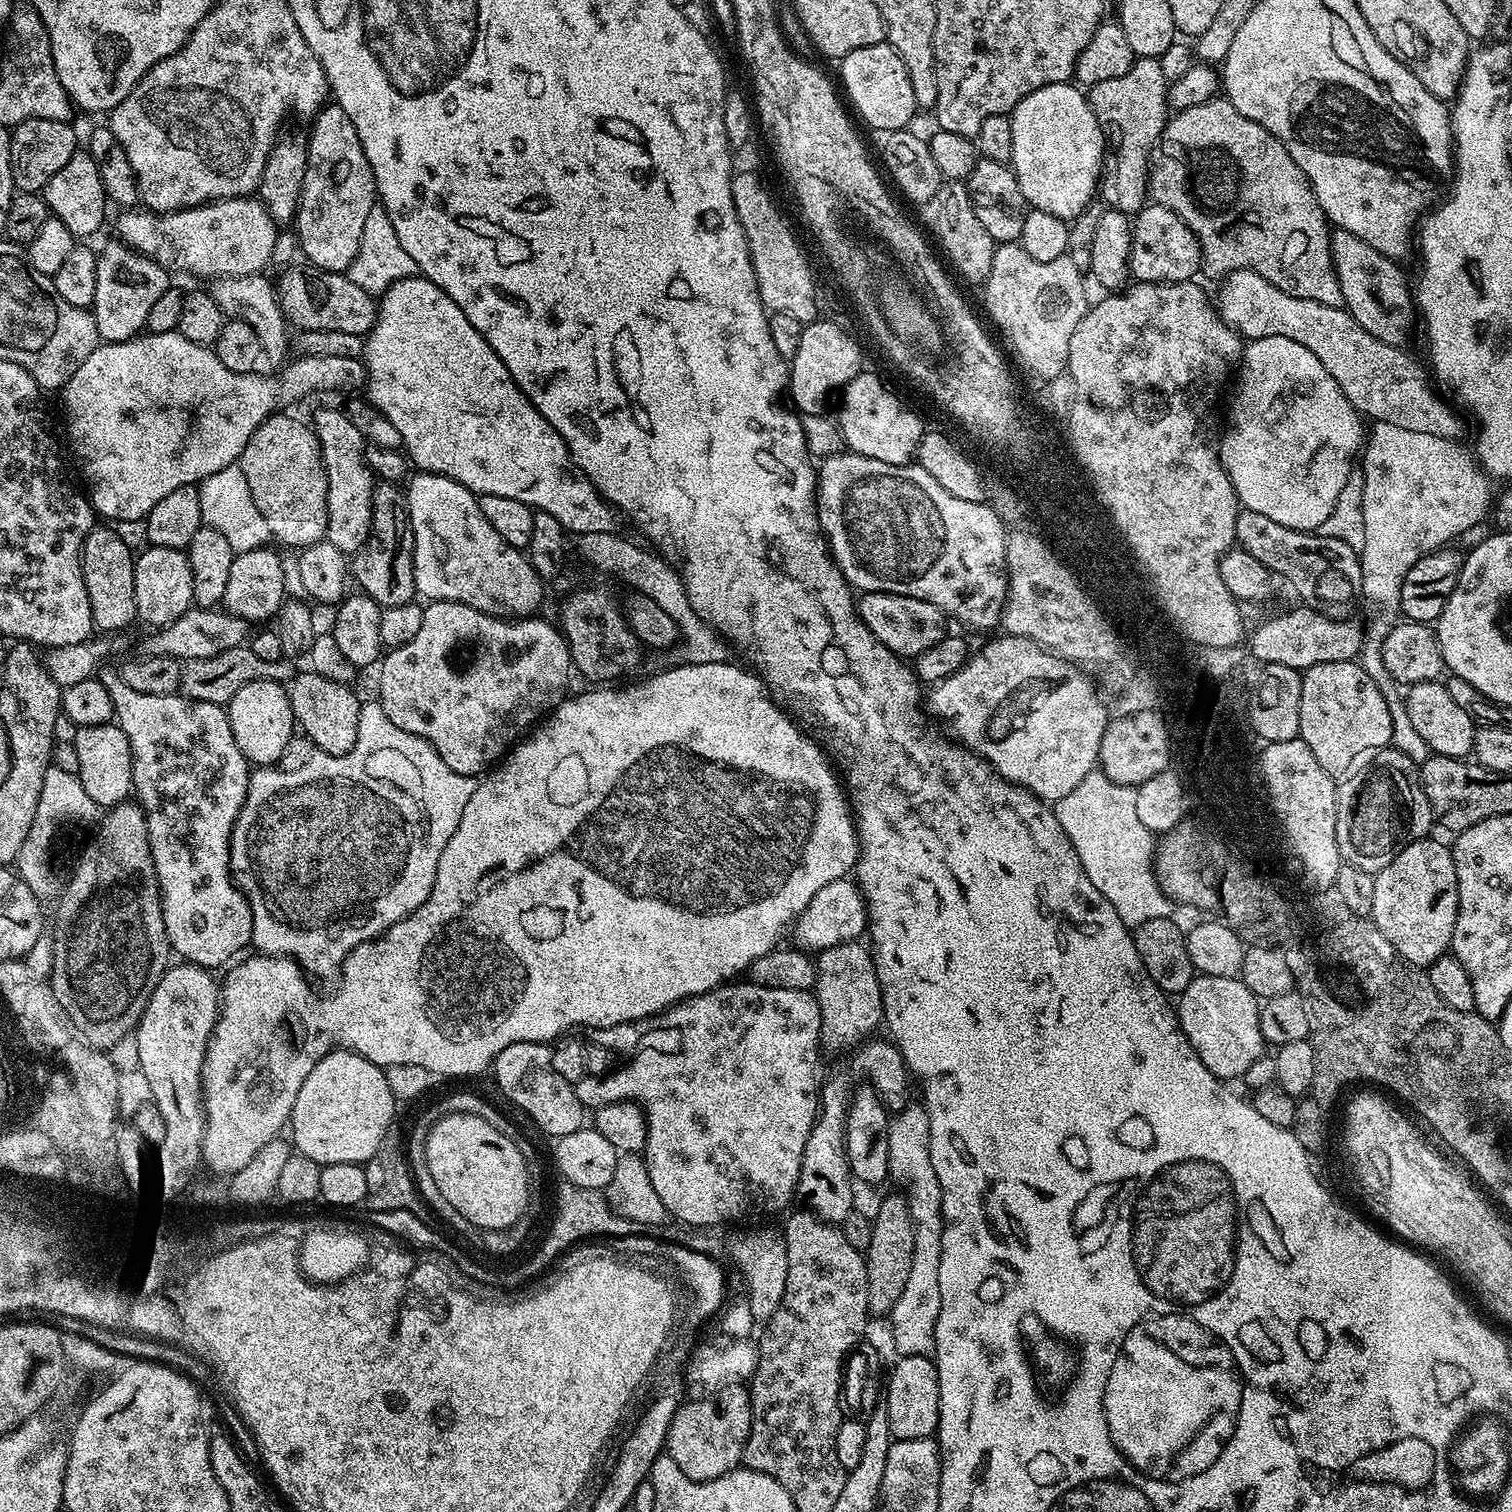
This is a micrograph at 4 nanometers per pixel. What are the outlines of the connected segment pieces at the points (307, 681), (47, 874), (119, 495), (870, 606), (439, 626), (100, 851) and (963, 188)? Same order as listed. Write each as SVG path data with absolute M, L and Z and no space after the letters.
M300 670L292 677L287 690L292 703L292 715L299 731L310 737L319 751L331 756L341 756L354 750L362 700L351 692L353 689L349 685L339 684L311 670Z
M55 766L46 770L46 782L42 782L42 798L38 798L38 810L34 814L34 826L30 826L30 834L26 834L26 842L22 842L22 850L14 864L20 876L34 890L34 894L47 898L52 892L52 843L56 840L56 831L71 816L88 816L97 811L96 804L86 794L79 775L67 773Z
M178 330L166 334L141 334L117 344L107 342L97 344L95 350L90 354L90 358L86 358L86 362L82 362L82 366L78 366L78 370L74 370L74 374L66 381L62 389L64 416L68 419L68 444L72 447L77 462L80 463L80 472L84 475L85 482L88 483L86 495L91 500L97 517L104 519L105 516L108 519L105 521L108 522L116 522L112 520L143 521L148 512L154 510L154 506L158 506L158 502L162 502L162 498L166 498L166 494L174 494L174 490L178 490L178 486L199 485L201 480L210 478L210 474L218 474L218 470L237 463L242 450L246 450L246 442L250 442L250 434L254 434L254 430L267 416L275 416L281 410L291 409L288 408L291 404L296 404L299 400L314 395L315 392L344 392L347 388L356 388L360 383L361 387L365 383L366 369L363 359L305 355L301 355L299 359L293 364L290 362L281 367L277 371L281 371L277 376L260 376L259 371L226 370L226 366L222 366L222 362L216 357L216 353L211 347L190 342Z
M866 592L859 597L858 611L861 622L868 627L870 634L874 634L882 646L905 658L921 656L946 634L944 611L922 598L889 592Z
M431 601L424 608L418 634L379 661L382 710L394 726L430 742L450 770L475 777L487 773L533 725L555 712L570 692L568 675L573 675L574 665L568 641L553 621L552 625L536 619L491 616L458 602Z
M125 802L116 804L103 813L100 825L96 828L96 833L92 836L92 841L85 846L80 857L76 860L76 865L72 868L72 877L68 880L68 885L64 888L64 893L60 896L60 901L56 904L56 925L51 925L50 935L54 946L54 962L52 963L52 975L50 983L58 1002L70 1016L70 1020L78 1030L86 1034L86 1039L90 1046L99 1050L110 1050L119 1040L125 1039L140 1023L140 1015L146 1010L146 1006L152 997L152 991L158 986L158 982L170 967L170 959L173 950L168 944L166 934L166 922L162 918L162 898L160 897L160 883L158 874L154 870L154 858L150 850L150 838L148 837L148 827L144 817L144 809L136 802Z
M962 180L941 183L936 206L936 236L944 247L943 255L946 260L948 255L947 263L953 269L956 267L968 280L977 280L977 282L987 280L998 244L990 238L990 234L986 234L986 226L978 222L978 214L974 214L972 199L968 196L967 183Z

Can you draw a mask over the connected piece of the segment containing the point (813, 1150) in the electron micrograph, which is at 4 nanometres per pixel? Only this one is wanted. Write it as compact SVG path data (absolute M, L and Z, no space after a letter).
M840 1080L823 1081L818 1092L818 1115L812 1123L810 1138L806 1138L806 1150L802 1150L802 1170L798 1174L796 1196L804 1199L803 1207L811 1210L821 1220L837 1226L843 1225L846 1214L854 1211L852 1184L854 1177L848 1168L844 1149L844 1127L848 1114L850 1088Z

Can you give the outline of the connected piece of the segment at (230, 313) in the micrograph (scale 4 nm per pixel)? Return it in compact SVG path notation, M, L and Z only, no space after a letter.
M267 275L254 276L225 276L211 281L210 294L214 302L224 311L230 320L245 320L258 334L260 350L265 361L280 366L285 363L284 355L288 352L288 331L290 325L284 319L284 312L280 308L280 298L277 289L267 280Z

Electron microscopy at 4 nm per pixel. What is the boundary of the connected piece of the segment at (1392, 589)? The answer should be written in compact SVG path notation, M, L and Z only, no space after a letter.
M1374 422L1367 431L1362 446L1362 463L1360 469L1364 484L1362 490L1362 517L1364 519L1365 543L1359 553L1361 566L1361 582L1359 589L1366 599L1376 608L1374 620L1365 629L1364 645L1360 647L1358 662L1366 674L1382 690L1382 698L1386 698L1386 706L1392 719L1391 747L1397 748L1406 758L1410 758L1417 766L1424 763L1430 755L1426 741L1414 730L1410 722L1410 714L1406 714L1404 696L1394 678L1390 678L1390 670L1386 670L1386 662L1382 662L1382 645L1390 630L1399 623L1402 583L1410 572L1410 567L1420 561L1423 556L1443 549L1450 540L1459 539L1470 527L1481 523L1488 515L1494 502L1493 483L1488 474L1480 468L1475 457L1460 447L1455 440L1438 438L1437 435L1419 433L1416 430L1403 429L1402 426L1391 425L1390 422Z

